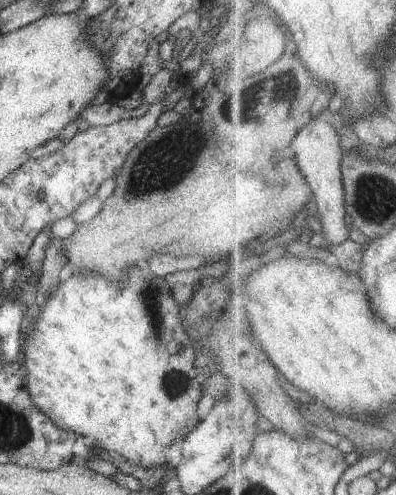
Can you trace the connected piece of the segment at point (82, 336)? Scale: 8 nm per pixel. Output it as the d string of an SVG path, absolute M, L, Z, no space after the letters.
M142 265L128 269L125 278L119 283L107 281L102 275L92 271L79 273L76 271L71 278L62 282L56 291L51 292L50 297L40 308L38 322L32 326L32 332L28 334L28 340L22 350L23 358L20 361L27 370L27 387L32 400L57 427L69 433L76 433L78 436L90 436L98 448L123 456L127 461L138 463L147 469L167 465L162 453L164 448L173 444L176 438L184 437L199 422L206 407L205 386L195 365L195 350L182 326L182 316L179 314L182 307L174 302L171 287L172 285L166 284L163 278L150 273Z

